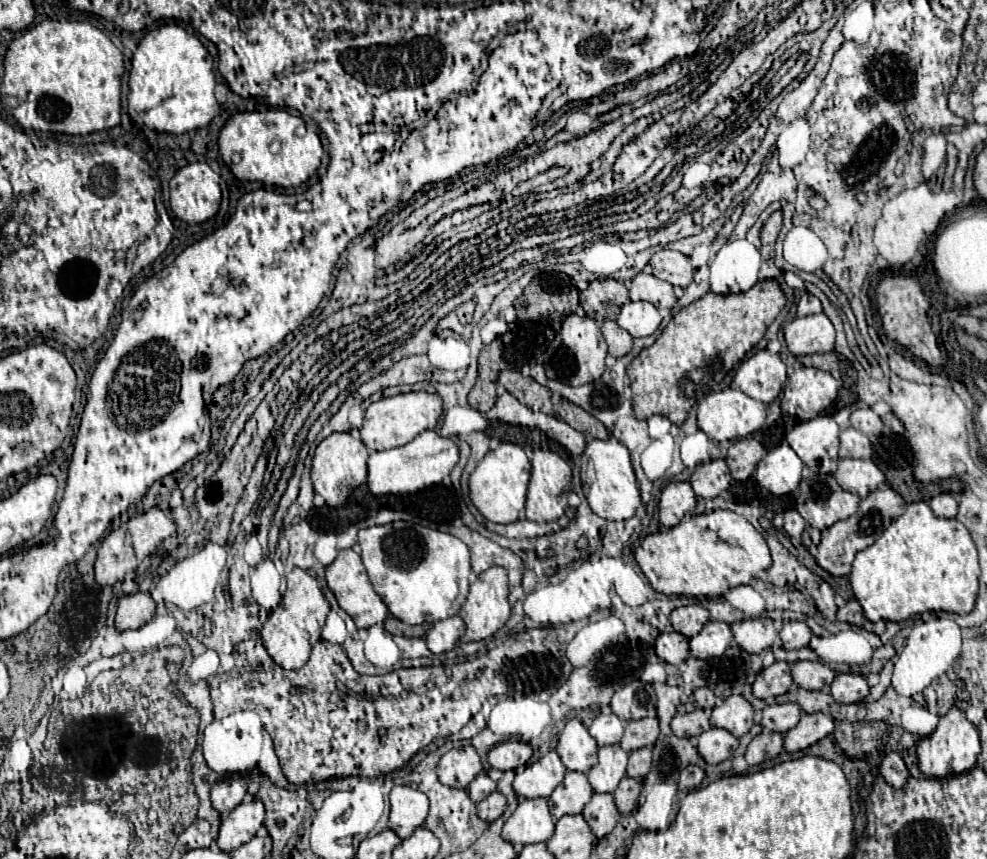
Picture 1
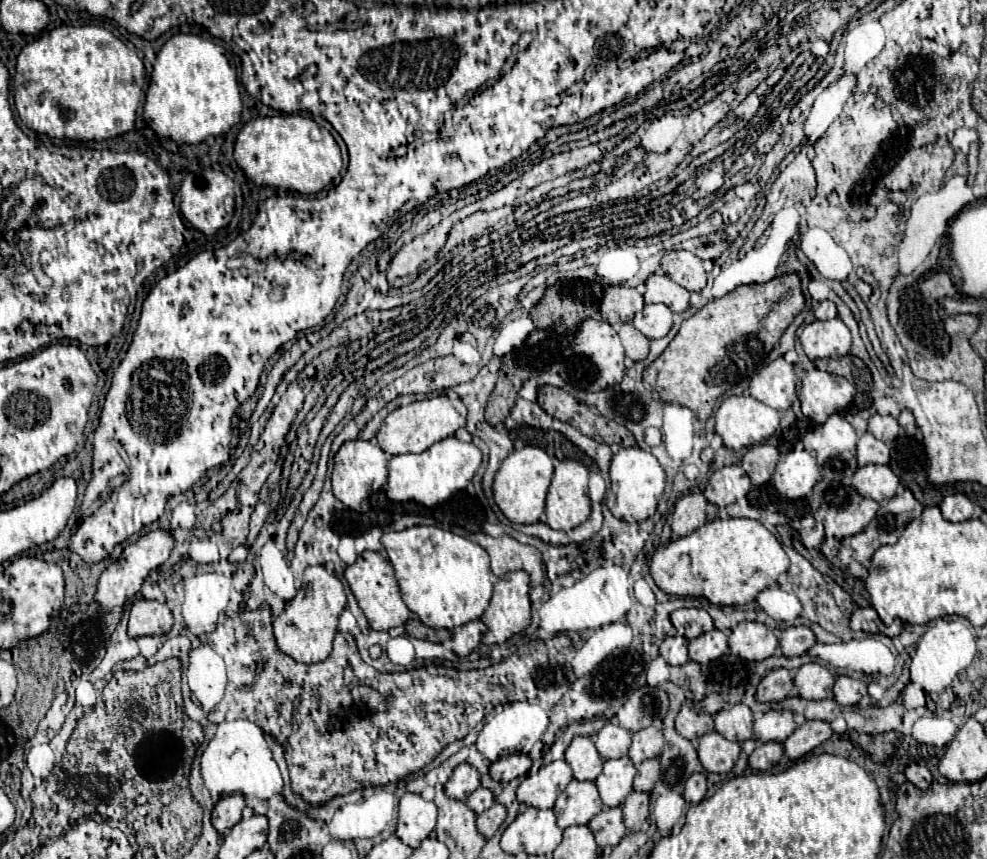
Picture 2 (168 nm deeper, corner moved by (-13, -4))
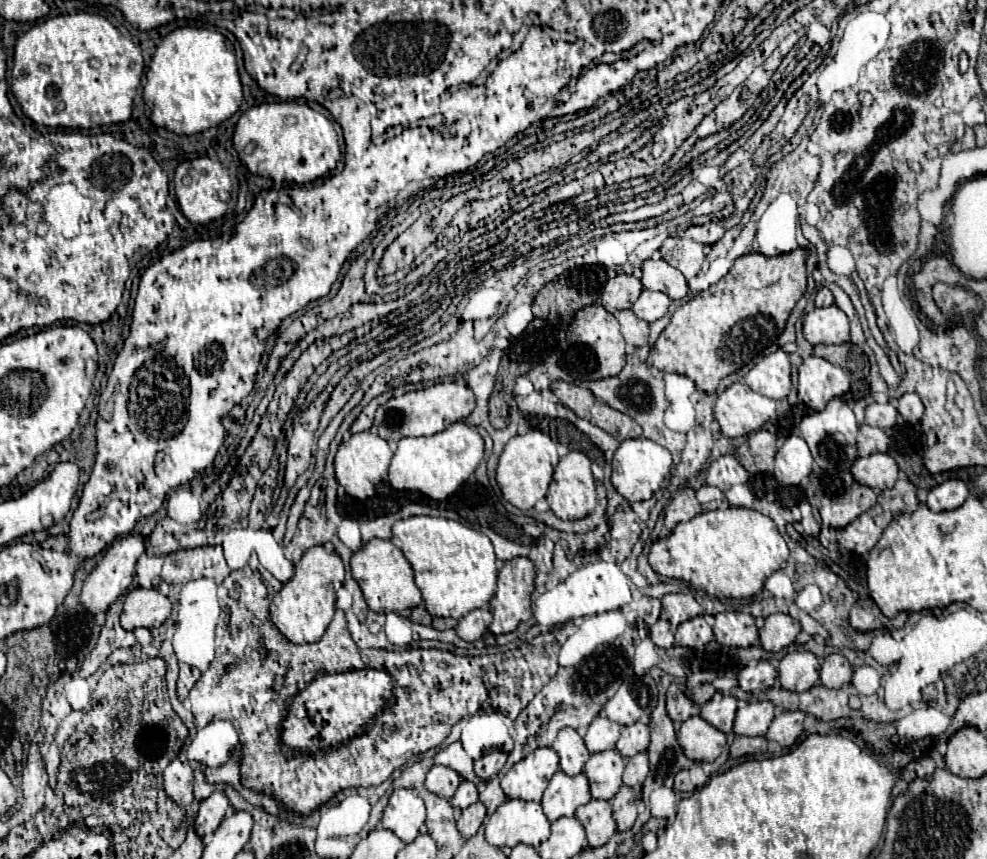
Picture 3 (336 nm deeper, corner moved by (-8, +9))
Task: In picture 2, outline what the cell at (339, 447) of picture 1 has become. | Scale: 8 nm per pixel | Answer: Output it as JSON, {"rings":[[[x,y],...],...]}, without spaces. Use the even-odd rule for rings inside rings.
{"rings":[[[376,437],[368,441],[363,441],[363,439],[347,441],[345,445],[341,445],[339,453],[335,455],[335,467],[333,467],[335,497],[343,501],[345,507],[365,513],[369,509],[369,497],[387,483],[387,463],[389,463],[389,455],[383,453]]]}

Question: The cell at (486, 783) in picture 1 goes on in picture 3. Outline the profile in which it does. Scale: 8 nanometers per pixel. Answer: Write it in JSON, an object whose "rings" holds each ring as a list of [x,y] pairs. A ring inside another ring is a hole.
{"rings":[[[464,780],[462,784],[460,784],[460,788],[456,790],[456,794],[452,796],[452,806],[454,808],[468,808],[470,804],[474,804],[474,802],[478,802],[478,790],[476,790],[476,786],[472,784],[472,782],[468,782],[468,780]]]}

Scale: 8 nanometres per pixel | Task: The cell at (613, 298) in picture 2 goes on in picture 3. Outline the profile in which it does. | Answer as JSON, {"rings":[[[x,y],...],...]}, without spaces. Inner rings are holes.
{"rings":[[[618,274],[606,282],[606,286],[602,290],[602,306],[608,312],[626,310],[636,302],[640,292],[642,292],[642,284],[636,276]]]}

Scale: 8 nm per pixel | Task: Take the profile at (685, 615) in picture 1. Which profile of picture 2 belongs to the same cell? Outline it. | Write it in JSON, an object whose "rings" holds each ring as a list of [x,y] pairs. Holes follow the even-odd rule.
{"rings":[[[677,609],[671,613],[671,623],[681,637],[695,639],[713,629],[713,619],[705,609]]]}

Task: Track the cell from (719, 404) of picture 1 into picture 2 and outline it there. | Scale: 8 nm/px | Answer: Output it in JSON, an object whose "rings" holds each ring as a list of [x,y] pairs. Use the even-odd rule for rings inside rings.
{"rings":[[[731,395],[724,398],[714,413],[715,432],[723,437],[725,447],[729,449],[743,449],[743,447],[751,447],[757,443],[763,443],[767,437],[771,437],[775,433],[775,429],[779,427],[779,413],[771,407],[767,407],[765,403],[753,399],[753,397],[743,397],[743,395]]]}

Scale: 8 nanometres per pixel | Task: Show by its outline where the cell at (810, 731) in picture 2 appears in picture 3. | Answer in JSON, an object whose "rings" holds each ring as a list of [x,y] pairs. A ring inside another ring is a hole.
{"rings":[[[802,710],[780,712],[774,718],[774,722],[770,724],[770,728],[766,732],[766,738],[776,740],[782,748],[790,748],[790,746],[794,746],[798,736],[802,734],[804,720],[806,720],[806,712],[802,712]]]}

